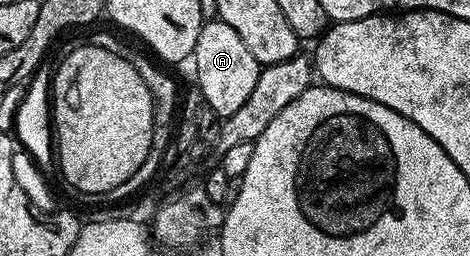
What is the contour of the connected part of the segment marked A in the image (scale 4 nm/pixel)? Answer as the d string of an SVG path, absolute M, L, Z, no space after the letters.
M216 17L205 22L198 33L198 41L194 52L196 59L196 83L204 94L203 102L221 120L229 119L232 114L254 93L254 85L258 85L258 77L262 64L256 60L254 53L246 49L246 44L230 25L226 25Z

